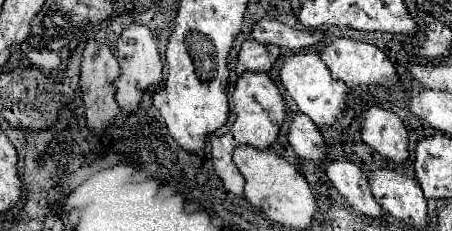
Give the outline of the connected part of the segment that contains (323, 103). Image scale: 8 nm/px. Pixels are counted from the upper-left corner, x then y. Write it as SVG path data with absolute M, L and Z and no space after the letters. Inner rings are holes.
M296 53L290 55L280 69L280 81L284 89L292 95L292 99L298 105L298 111L308 115L318 127L330 127L338 117L344 115L346 111L346 97L348 97L348 87L342 81L334 81L330 77L328 67L324 61L318 57L318 53Z

